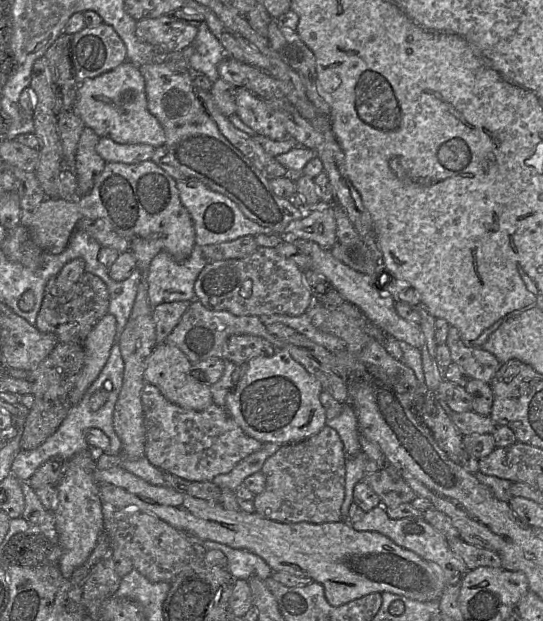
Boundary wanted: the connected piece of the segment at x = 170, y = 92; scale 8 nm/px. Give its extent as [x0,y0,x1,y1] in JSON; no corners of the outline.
[139,45,305,236]

